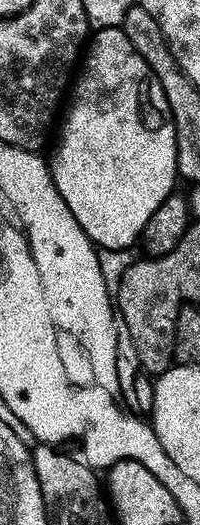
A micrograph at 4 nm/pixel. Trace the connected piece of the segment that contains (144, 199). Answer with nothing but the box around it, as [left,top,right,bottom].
[48,26,179,251]

